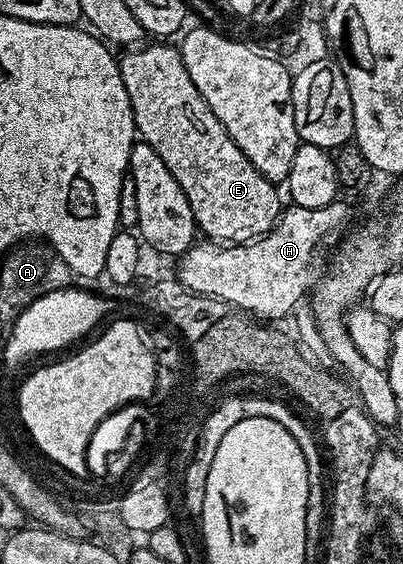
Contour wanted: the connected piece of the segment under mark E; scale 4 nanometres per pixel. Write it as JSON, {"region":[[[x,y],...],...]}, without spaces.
{"region":[[[172,44],[148,45],[129,49],[118,58],[122,84],[126,84],[126,96],[130,96],[130,108],[134,112],[137,135],[162,156],[162,164],[166,164],[170,176],[178,180],[178,188],[182,188],[199,233],[205,239],[221,244],[243,244],[264,237],[271,232],[282,213],[277,183],[262,176],[262,172],[250,164],[242,148],[234,144],[218,116],[214,116],[210,104],[206,104],[198,88],[194,88],[194,80],[190,80],[190,72],[186,72],[186,64],[182,64],[179,49]]]}

